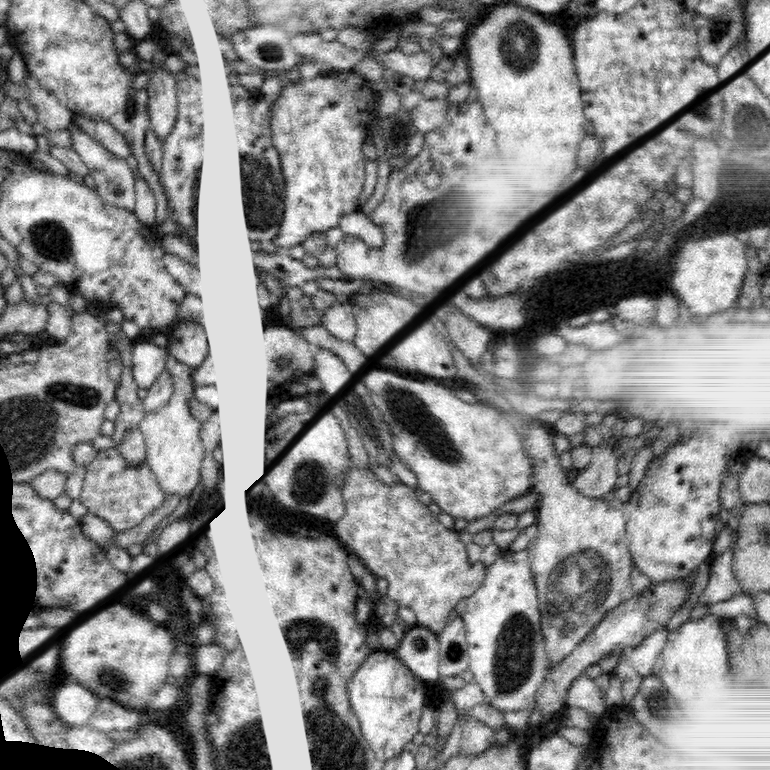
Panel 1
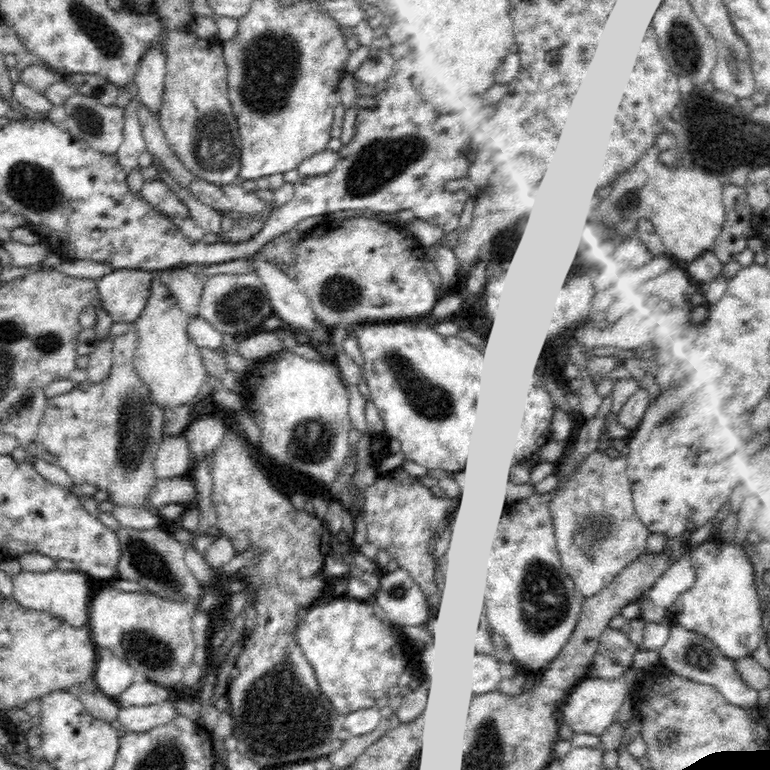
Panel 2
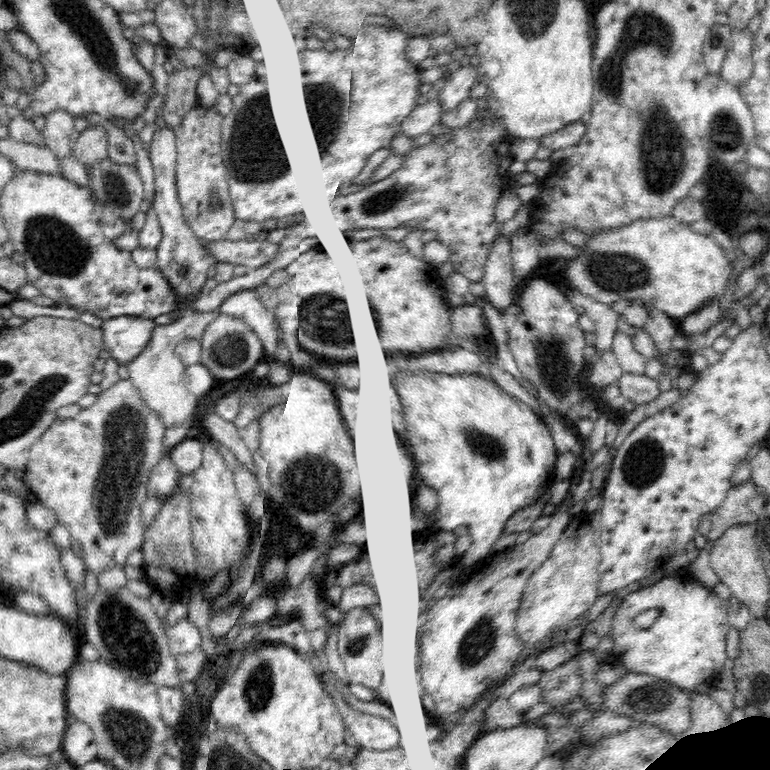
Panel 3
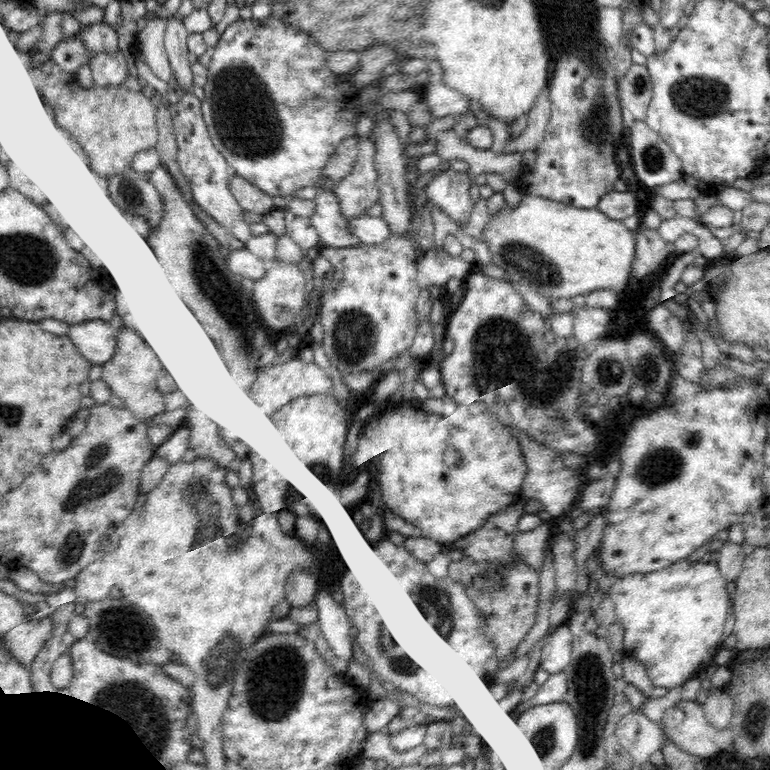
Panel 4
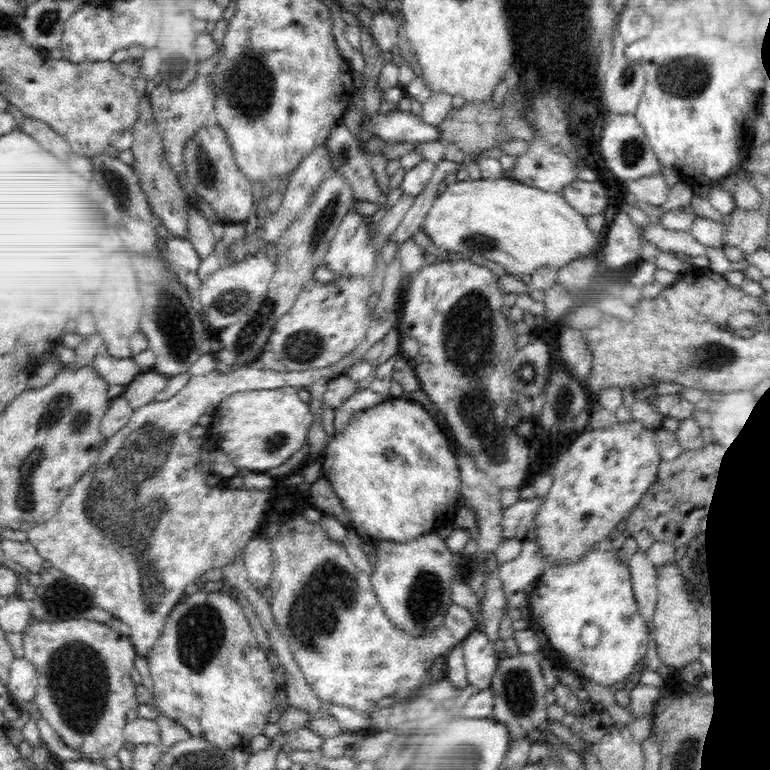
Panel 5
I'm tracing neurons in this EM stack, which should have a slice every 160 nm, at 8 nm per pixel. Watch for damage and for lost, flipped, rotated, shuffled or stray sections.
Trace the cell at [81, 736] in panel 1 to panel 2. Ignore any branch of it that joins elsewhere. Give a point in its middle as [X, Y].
[138, 720]

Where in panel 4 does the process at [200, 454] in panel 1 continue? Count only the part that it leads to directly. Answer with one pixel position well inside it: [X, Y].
[131, 372]

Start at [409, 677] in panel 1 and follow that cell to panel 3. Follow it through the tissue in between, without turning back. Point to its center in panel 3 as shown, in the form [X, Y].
[285, 713]

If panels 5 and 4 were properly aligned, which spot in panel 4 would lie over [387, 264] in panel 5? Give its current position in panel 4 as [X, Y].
[429, 263]

